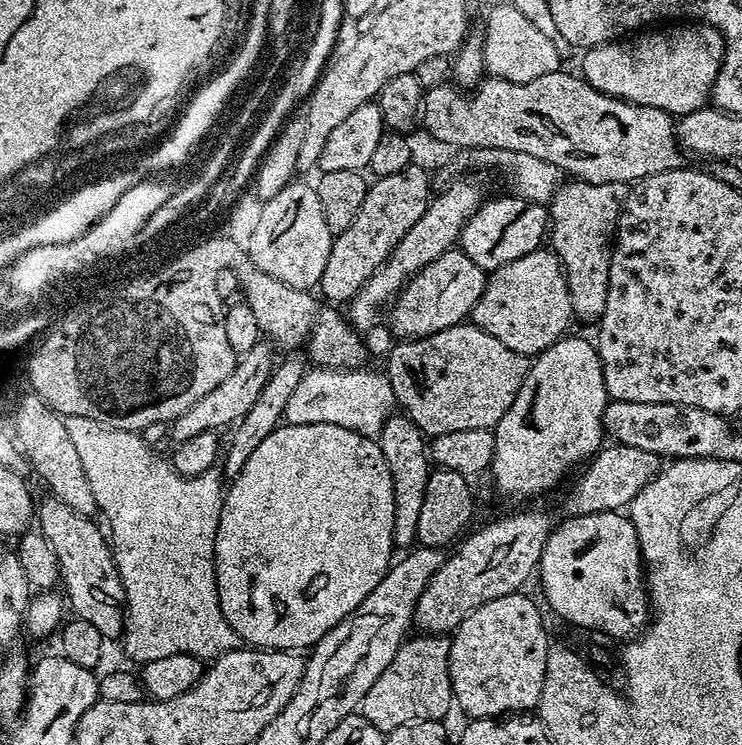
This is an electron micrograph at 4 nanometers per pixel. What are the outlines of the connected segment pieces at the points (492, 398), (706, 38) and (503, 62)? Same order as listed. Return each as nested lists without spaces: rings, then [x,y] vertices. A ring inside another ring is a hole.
[[[471,322],[455,324],[438,334],[423,336],[421,340],[401,339],[392,348],[388,356],[386,375],[394,390],[394,398],[399,411],[418,426],[425,437],[431,438],[440,434],[454,434],[454,430],[489,430],[510,410],[510,402],[518,398],[522,382],[530,367],[529,357],[502,346],[494,334],[476,327]]]
[[[676,22],[671,26],[641,31],[631,38],[589,48],[581,56],[584,57],[580,60],[579,75],[594,90],[631,104],[657,108],[673,118],[679,118],[709,103],[716,75],[724,62],[724,38],[718,29],[703,22]]]
[[[508,5],[493,6],[489,9],[489,16],[484,29],[484,64],[485,71],[495,79],[510,81],[512,84],[533,81],[544,73],[557,71],[560,67],[560,58],[556,48],[552,45],[553,39],[536,28],[528,18]]]

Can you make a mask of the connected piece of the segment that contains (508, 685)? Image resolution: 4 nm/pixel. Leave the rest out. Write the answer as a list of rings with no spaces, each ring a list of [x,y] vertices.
[[[523,591],[511,592],[502,598],[494,598],[494,602],[478,606],[478,610],[470,613],[451,633],[448,669],[452,698],[468,718],[504,718],[509,714],[528,714],[539,705],[550,643],[548,632],[544,629],[544,616],[540,613],[541,605],[536,605],[524,595]]]

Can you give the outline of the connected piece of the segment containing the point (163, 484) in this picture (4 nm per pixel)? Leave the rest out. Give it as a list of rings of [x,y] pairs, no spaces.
[[[69,416],[64,424],[81,459],[99,515],[104,515],[112,562],[124,588],[125,654],[140,666],[171,656],[194,656],[201,662],[211,662],[241,647],[239,634],[222,614],[216,589],[216,531],[226,490],[221,473],[212,467],[197,476],[180,476],[167,463],[159,464],[152,457],[153,449],[137,433],[103,428],[81,416]]]

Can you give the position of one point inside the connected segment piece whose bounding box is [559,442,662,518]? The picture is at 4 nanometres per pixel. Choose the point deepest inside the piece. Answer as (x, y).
(615, 474)

